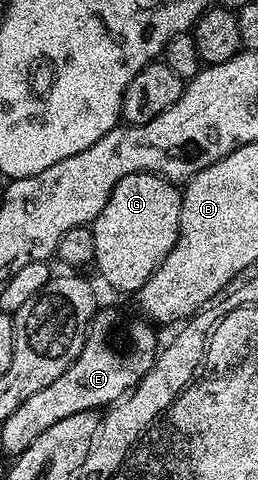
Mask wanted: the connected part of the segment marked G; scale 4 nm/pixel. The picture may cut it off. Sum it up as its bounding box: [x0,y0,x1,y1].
[93,173,181,295]

